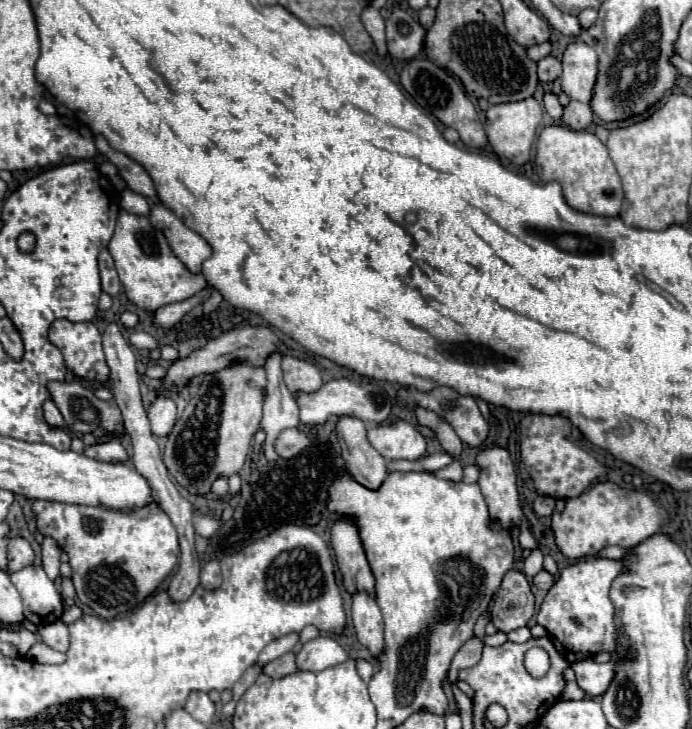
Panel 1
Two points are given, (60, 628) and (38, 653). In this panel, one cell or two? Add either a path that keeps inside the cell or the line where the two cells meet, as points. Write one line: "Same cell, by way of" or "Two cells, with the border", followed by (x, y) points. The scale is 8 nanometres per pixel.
Two cells, with the border (39, 641), (42, 641), (45, 645), (48, 645), (49, 647), (51, 647), (51, 649), (54, 649), (55, 651), (62, 652), (64, 656)

